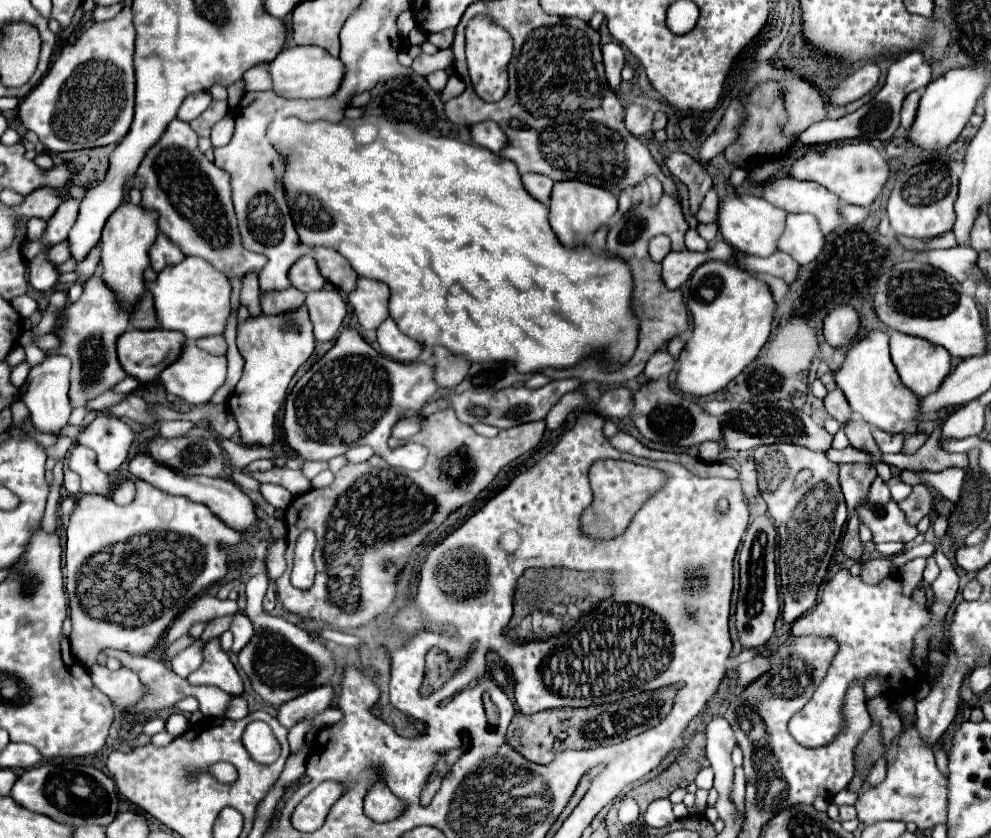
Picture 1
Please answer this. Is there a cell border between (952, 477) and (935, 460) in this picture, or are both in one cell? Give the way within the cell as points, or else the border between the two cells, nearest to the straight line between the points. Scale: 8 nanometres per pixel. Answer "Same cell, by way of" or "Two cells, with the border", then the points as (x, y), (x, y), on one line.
Two cells, with the border (901, 470), (941, 472), (945, 468), (964, 468), (969, 479)

